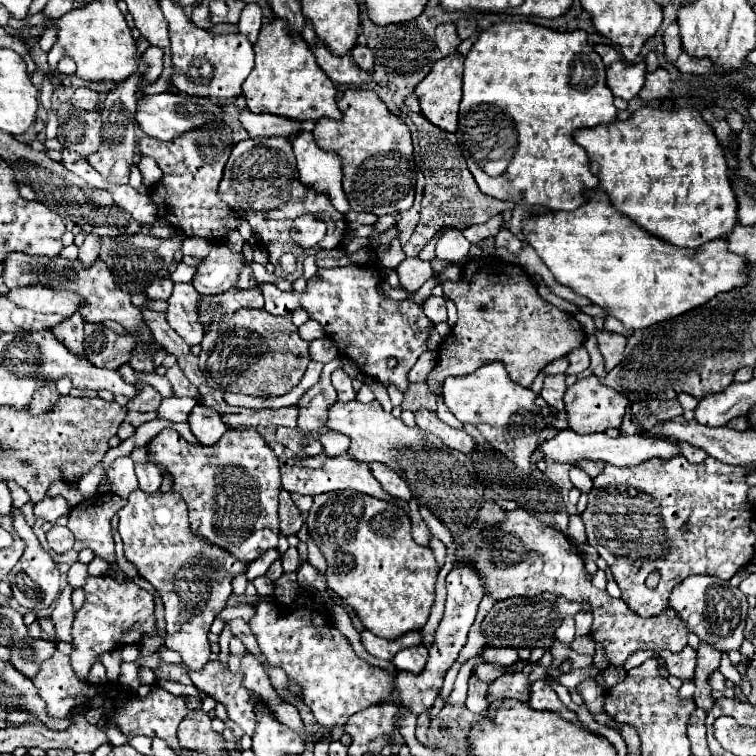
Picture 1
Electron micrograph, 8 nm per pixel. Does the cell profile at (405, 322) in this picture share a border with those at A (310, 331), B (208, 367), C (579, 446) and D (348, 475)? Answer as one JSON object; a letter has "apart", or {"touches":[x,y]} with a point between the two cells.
{"A":{"touches":[319,324]},"B":{"touches":[275,314]},"C":"apart","D":"apart"}

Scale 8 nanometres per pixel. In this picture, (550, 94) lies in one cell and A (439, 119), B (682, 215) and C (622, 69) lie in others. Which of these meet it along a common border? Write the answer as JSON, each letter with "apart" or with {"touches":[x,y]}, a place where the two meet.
{"A":{"touches":[461,94]},"B":{"touches":[586,150]},"C":{"touches":[605,71]}}

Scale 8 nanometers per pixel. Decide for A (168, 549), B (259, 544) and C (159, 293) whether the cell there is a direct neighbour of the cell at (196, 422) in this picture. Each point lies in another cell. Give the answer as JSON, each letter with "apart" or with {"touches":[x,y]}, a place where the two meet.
{"A":"apart","B":{"touches":[215,443]},"C":"apart"}

